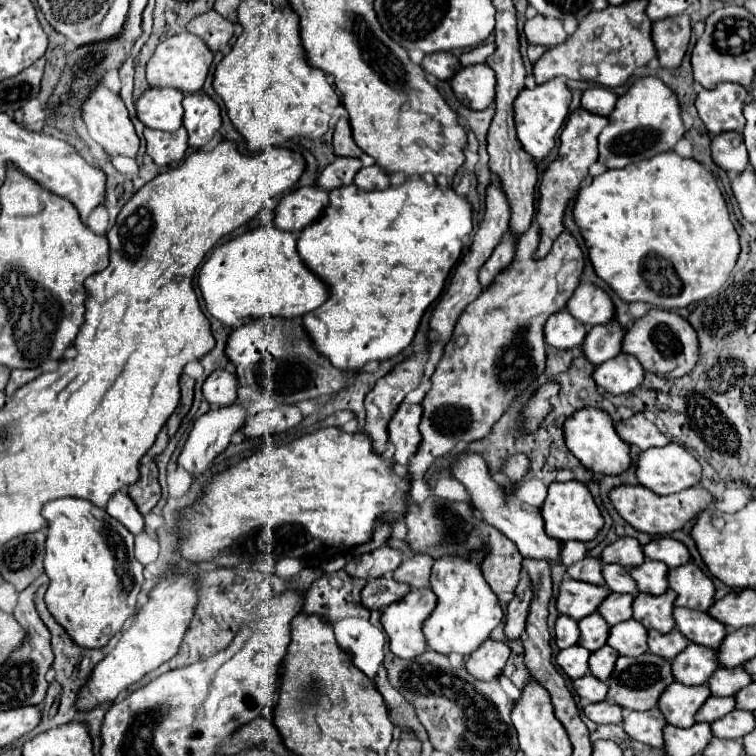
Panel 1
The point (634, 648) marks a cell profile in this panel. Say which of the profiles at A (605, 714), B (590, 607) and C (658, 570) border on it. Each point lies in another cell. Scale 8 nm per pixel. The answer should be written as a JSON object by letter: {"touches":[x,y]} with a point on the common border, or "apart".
{"A":"apart","B":"apart","C":"apart"}

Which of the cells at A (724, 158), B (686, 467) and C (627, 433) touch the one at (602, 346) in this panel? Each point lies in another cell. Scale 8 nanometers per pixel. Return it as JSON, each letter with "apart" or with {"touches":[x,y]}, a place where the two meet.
{"A":"apart","B":"apart","C":"apart"}

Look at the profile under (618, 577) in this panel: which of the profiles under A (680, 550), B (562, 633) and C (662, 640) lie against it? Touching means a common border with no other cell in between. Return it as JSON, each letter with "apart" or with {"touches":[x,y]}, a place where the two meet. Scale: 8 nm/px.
{"A":"apart","B":"apart","C":"apart"}

